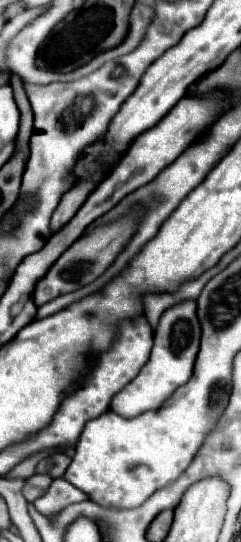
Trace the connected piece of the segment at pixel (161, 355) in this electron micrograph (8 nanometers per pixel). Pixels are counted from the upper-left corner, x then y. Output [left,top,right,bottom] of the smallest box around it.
[111,302,201,418]

